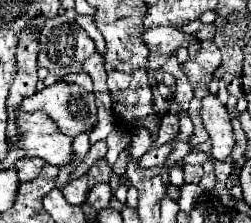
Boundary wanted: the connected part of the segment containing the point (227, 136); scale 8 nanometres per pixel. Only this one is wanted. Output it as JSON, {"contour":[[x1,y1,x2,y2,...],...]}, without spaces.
{"contour":[[210,93,202,99,200,115,212,141,212,149,210,149,212,157,218,161,226,161,234,147,234,133,232,133,232,123,226,107,218,101,216,95]]}

